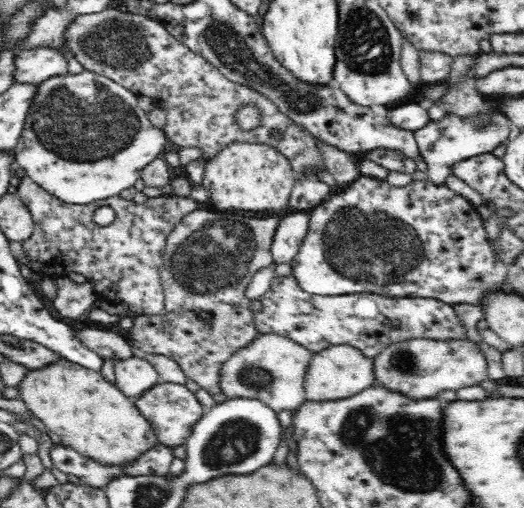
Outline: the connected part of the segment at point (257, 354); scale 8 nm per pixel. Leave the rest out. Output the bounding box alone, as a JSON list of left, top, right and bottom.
[220,333,313,413]

